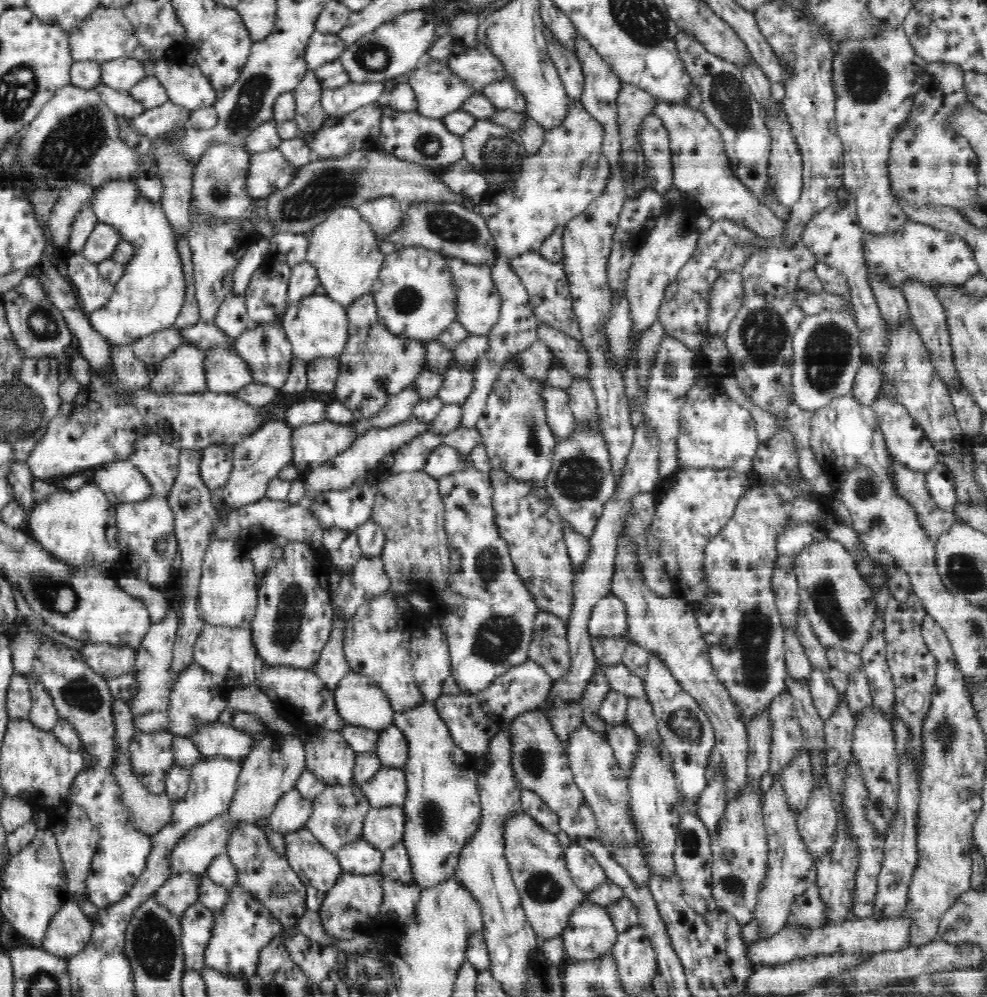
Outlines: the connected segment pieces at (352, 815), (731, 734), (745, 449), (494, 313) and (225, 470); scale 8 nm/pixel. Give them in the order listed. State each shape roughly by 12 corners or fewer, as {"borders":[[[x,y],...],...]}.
{"borders":[[[327,786],[307,829],[337,853],[362,839],[361,786]],[[628,514],[611,594],[627,604],[631,643],[662,663],[707,714],[735,794],[748,729],[716,675],[697,614],[658,599]],[[708,381],[691,393],[680,464],[752,472],[752,412]],[[448,260],[459,320],[484,336],[499,323],[503,296],[491,268]],[[212,445],[201,450],[200,472],[212,491],[226,490],[234,450]]]}

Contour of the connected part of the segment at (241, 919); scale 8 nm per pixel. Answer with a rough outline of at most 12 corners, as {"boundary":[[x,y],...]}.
{"boundary":[[239,886],[204,960],[236,980],[285,928]]}

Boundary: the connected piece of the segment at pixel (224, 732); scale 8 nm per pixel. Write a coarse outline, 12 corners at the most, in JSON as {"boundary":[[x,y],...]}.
{"boundary":[[218,724],[194,738],[204,757],[241,764],[259,744]]}

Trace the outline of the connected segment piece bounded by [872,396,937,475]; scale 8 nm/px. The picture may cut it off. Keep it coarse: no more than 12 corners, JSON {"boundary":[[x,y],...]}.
{"boundary":[[902,404],[872,409],[897,464],[924,475],[936,453]]}

